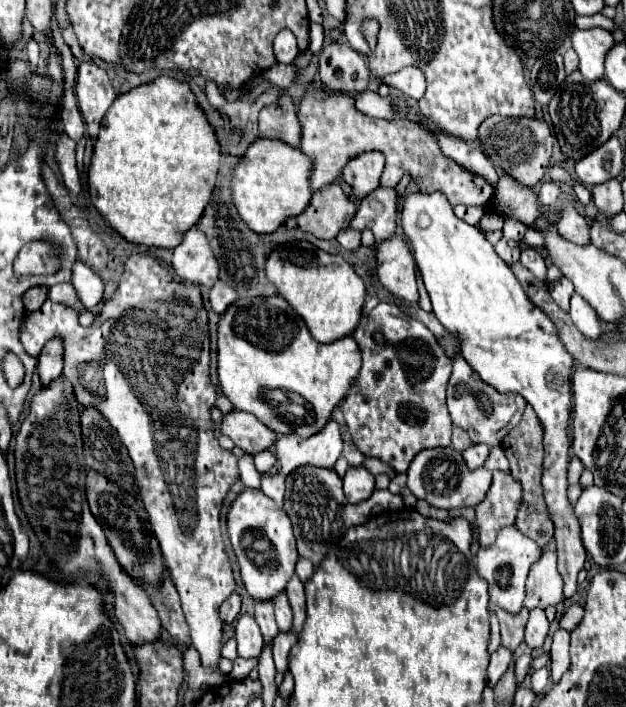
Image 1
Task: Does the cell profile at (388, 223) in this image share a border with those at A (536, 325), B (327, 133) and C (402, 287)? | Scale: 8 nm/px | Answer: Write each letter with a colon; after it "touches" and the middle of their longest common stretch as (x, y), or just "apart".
A: touches (398, 214)
B: touches (386, 187)
C: touches (390, 237)

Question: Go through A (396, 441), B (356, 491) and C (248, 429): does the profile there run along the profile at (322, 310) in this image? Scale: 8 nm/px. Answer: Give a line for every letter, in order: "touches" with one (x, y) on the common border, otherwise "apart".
A: touches (358, 325)
B: apart
C: apart

